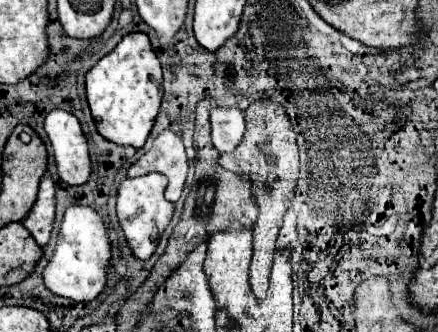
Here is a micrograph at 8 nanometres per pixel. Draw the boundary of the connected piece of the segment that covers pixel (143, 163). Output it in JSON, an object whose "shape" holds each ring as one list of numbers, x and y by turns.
{"shape":[[163,131,159,133,159,137,153,141,153,147,137,161,129,167,127,175,129,177,141,177,147,173,161,173,169,179,167,185,167,201,177,203,183,187,185,187,185,179,187,179,187,153,183,147,183,141,177,133,173,131]]}

